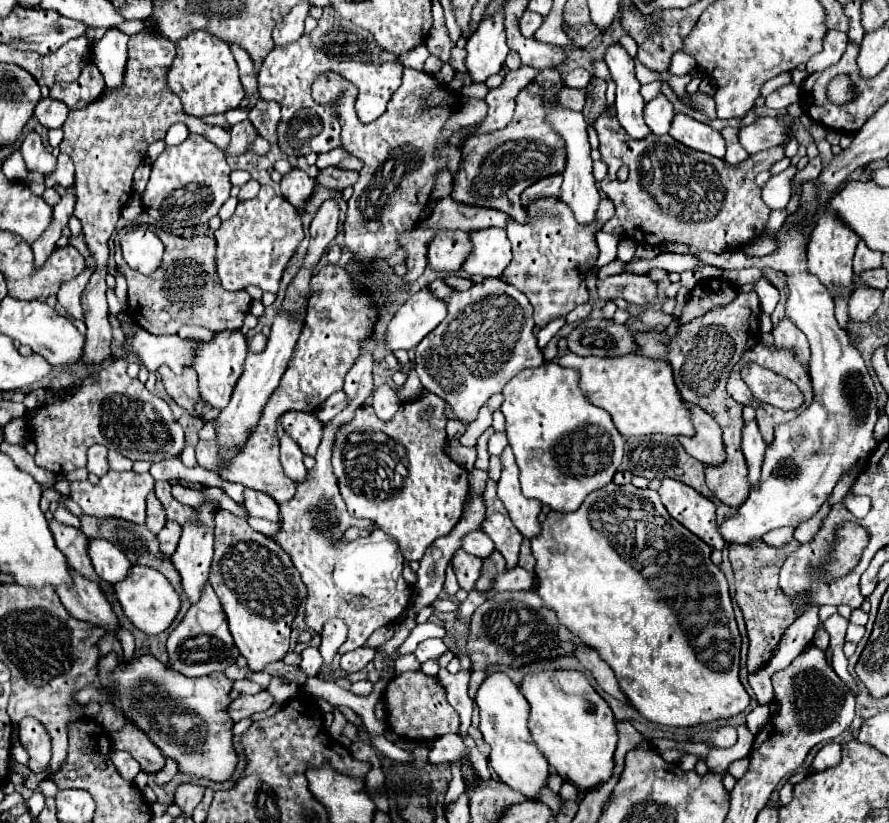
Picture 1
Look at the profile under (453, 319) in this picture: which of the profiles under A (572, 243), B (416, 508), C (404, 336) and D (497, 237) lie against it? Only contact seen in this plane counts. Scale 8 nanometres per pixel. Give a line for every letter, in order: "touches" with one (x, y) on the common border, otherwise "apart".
A: touches (525, 297)
B: touches (439, 396)
C: touches (437, 324)
D: touches (493, 277)

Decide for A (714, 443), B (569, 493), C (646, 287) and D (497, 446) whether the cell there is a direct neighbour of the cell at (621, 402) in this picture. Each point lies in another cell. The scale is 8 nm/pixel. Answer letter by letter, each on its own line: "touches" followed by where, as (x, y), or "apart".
A: touches (693, 425)
B: touches (589, 400)
C: apart
D: apart

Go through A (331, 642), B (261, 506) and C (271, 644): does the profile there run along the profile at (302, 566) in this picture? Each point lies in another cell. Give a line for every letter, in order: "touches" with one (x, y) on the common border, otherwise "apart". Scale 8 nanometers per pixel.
A: touches (346, 628)
B: touches (278, 513)
C: touches (293, 566)

